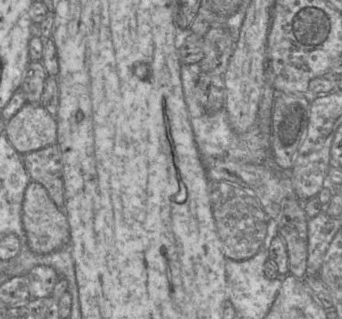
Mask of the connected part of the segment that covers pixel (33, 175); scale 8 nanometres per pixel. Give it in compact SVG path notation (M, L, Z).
M57 143L22 155L31 180L40 183L55 205L64 209L62 152Z

